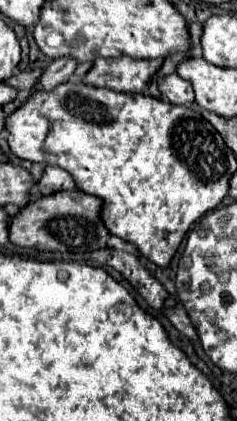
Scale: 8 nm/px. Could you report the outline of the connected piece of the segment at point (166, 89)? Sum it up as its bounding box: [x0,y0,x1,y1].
[158,74,194,104]

